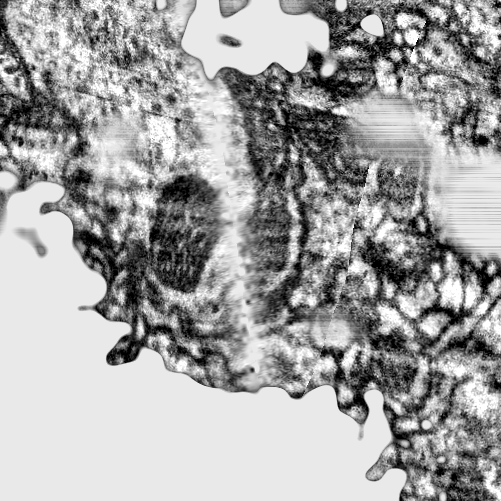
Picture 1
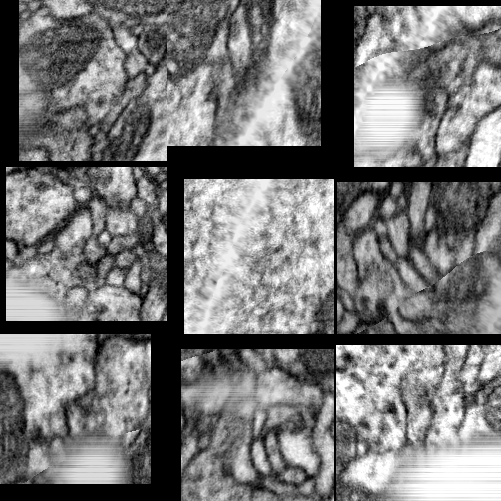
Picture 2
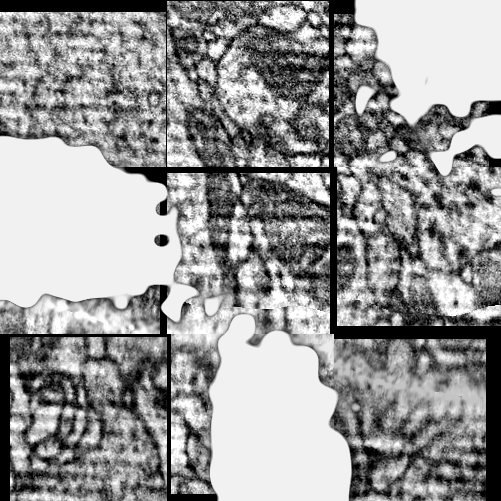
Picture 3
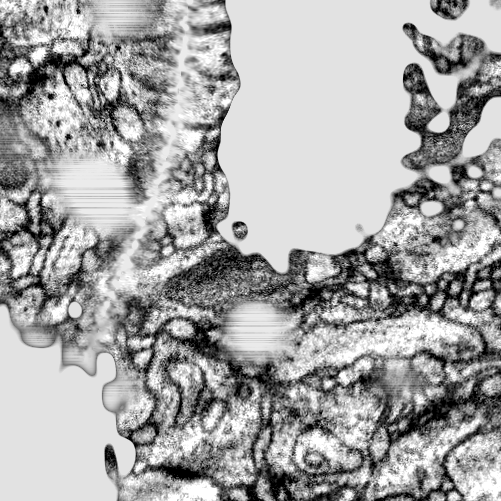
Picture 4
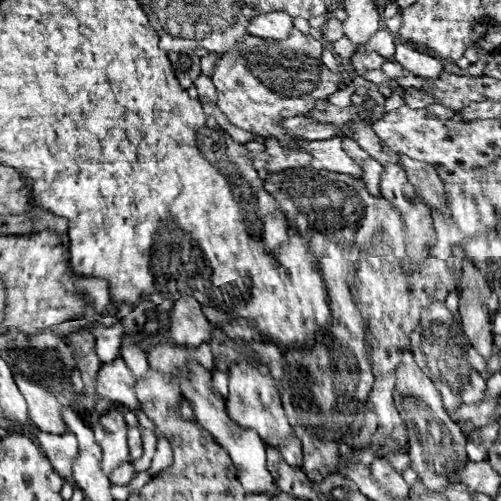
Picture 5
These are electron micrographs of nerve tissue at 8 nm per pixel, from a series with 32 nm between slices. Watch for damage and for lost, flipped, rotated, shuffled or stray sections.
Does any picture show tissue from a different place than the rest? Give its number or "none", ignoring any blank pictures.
4

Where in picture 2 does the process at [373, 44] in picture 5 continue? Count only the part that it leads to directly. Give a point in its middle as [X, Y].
[97, 207]

